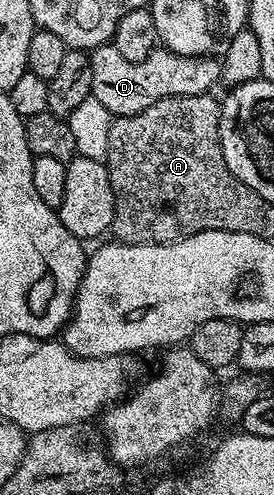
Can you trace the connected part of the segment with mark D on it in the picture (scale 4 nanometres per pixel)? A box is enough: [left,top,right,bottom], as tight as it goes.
[88,43,221,118]

